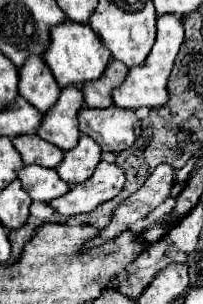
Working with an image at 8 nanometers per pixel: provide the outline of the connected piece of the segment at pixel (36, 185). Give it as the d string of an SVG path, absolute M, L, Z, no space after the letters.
M25 165L17 171L17 179L21 181L23 189L31 195L31 199L47 203L57 199L69 191L69 185L57 177L55 169L39 167L39 165Z

